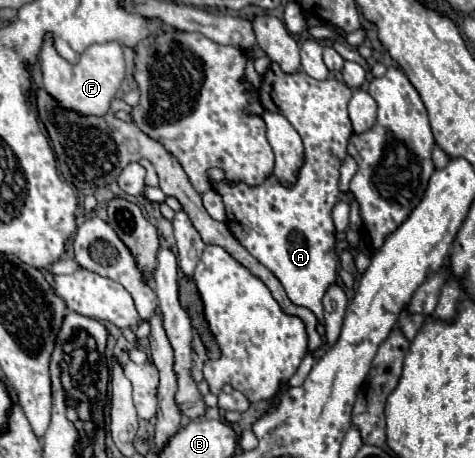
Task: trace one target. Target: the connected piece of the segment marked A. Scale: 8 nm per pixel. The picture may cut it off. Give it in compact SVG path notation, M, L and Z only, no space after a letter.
M276 63L268 67L268 71L262 77L260 85L260 103L264 107L264 95L270 95L272 103L276 105L278 113L290 121L290 125L300 133L302 143L304 143L304 163L296 175L294 187L288 185L284 187L274 175L266 177L266 181L258 187L248 187L246 183L238 181L230 185L226 181L226 173L218 167L208 169L208 181L212 189L222 197L224 207L226 207L226 223L232 235L264 265L268 267L284 285L288 297L296 305L304 305L312 309L322 321L322 297L326 289L336 281L336 265L338 265L338 255L336 255L336 229L332 223L332 207L340 201L342 193L338 189L338 179L340 179L340 165L346 157L346 145L352 135L352 125L348 121L348 101L352 97L352 89L344 81L336 79L312 79L310 75L296 73L288 75L284 73Z

